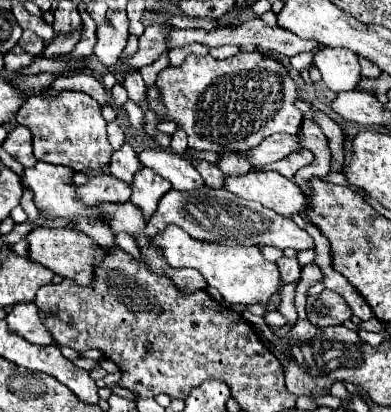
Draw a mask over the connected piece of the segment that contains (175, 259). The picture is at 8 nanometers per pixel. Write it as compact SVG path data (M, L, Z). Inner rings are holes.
M168 225L154 237L154 243L162 249L162 255L172 267L192 267L202 273L210 287L218 289L224 301L230 305L268 305L272 295L278 295L282 289L282 279L276 263L270 263L262 257L258 247L242 247L242 245L220 245L220 243L200 243L194 241L186 231L176 225Z

